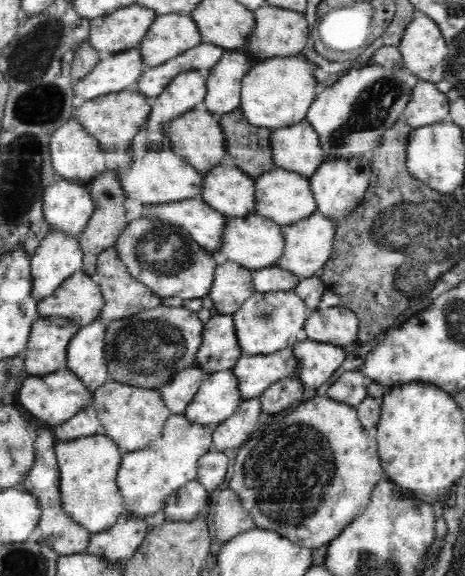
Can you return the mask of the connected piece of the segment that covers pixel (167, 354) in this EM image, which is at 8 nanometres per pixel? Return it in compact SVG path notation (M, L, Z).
M164 305L108 322L104 341L108 380L159 390L178 372L196 366L204 325L196 312Z

